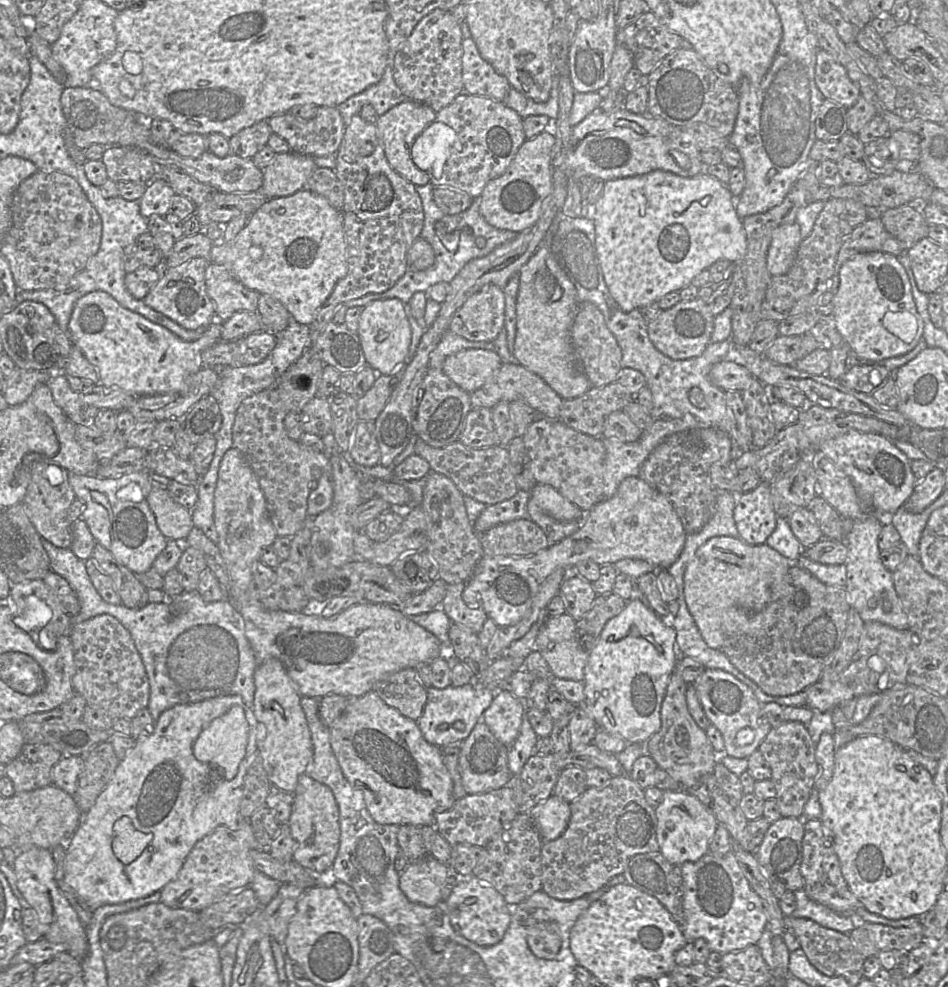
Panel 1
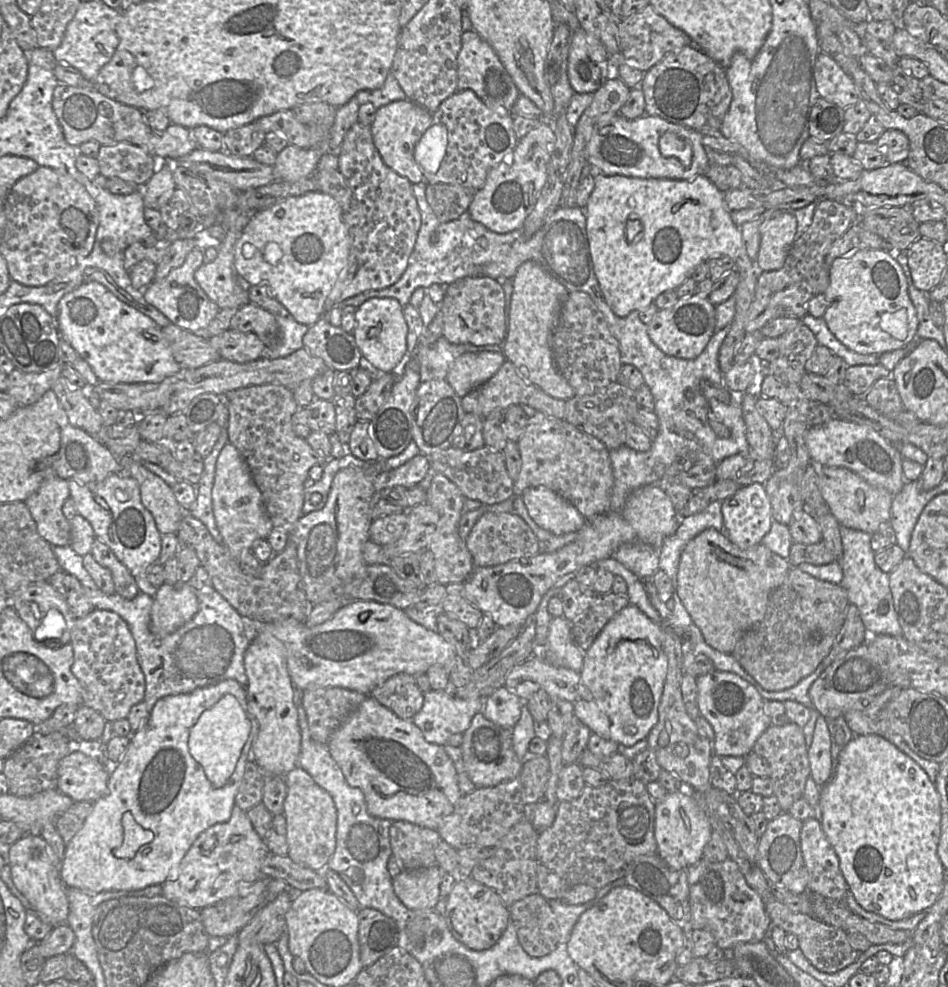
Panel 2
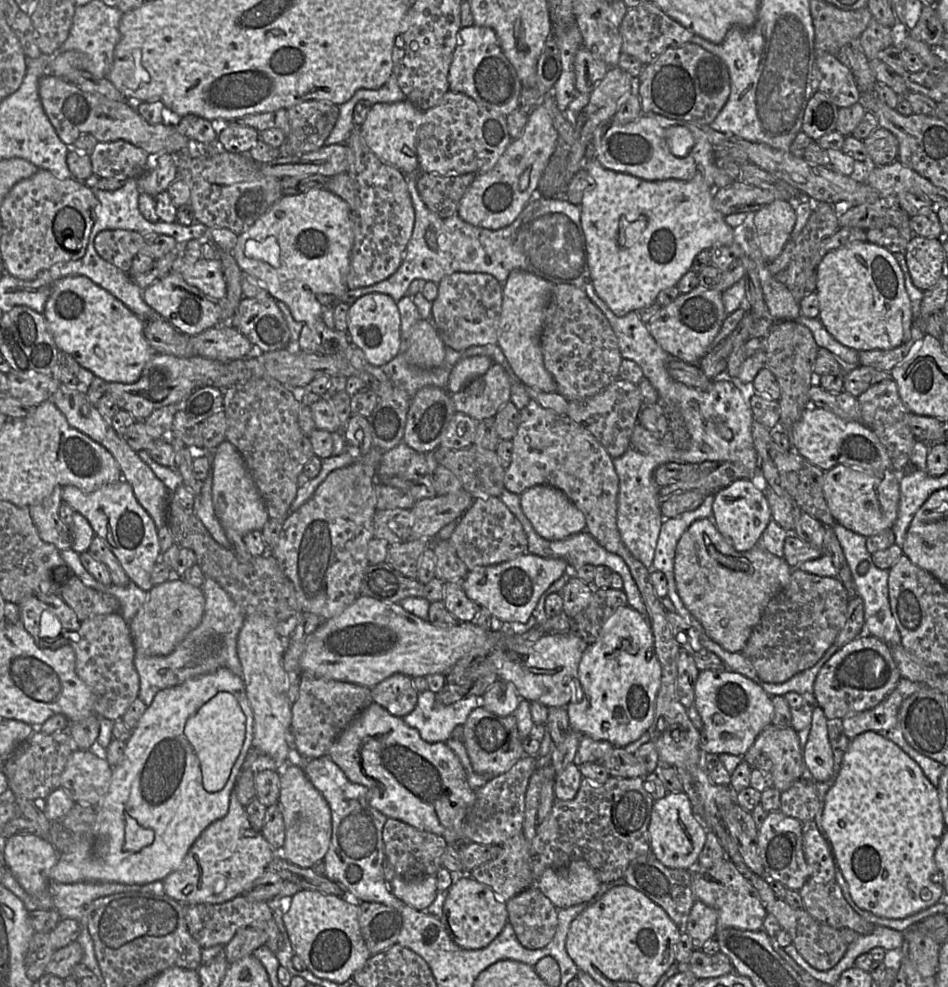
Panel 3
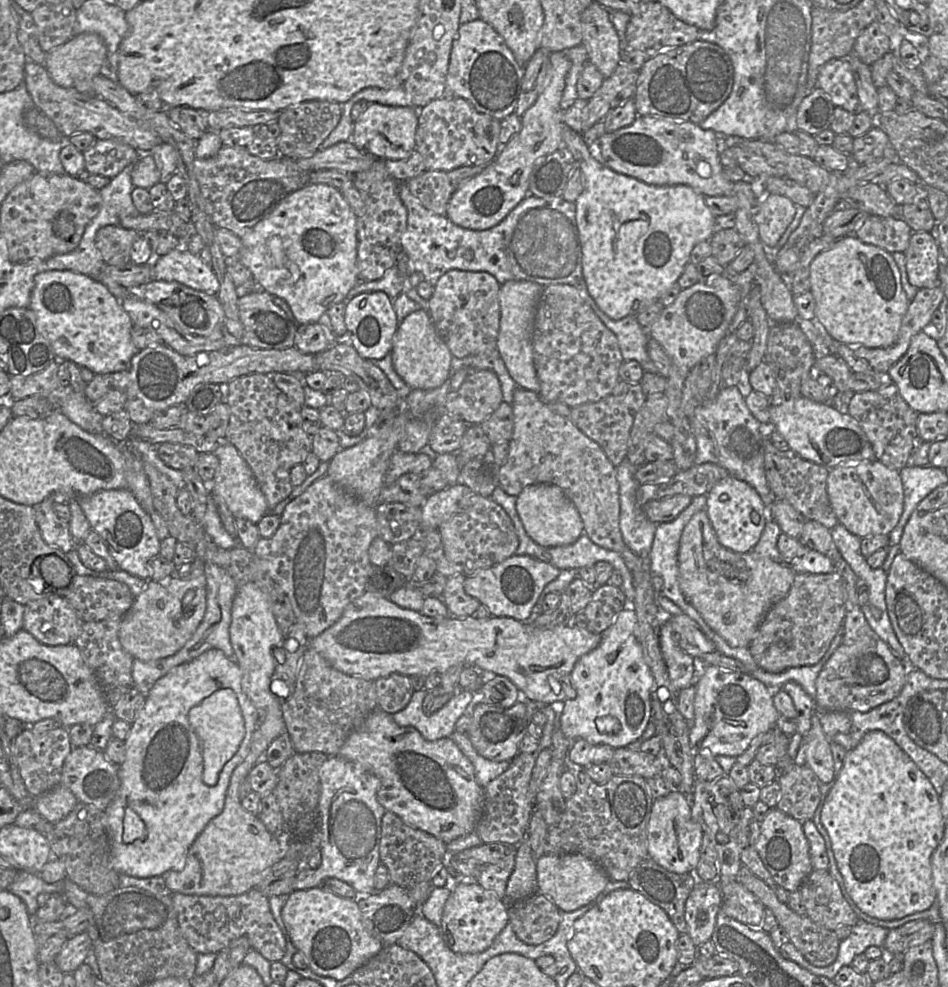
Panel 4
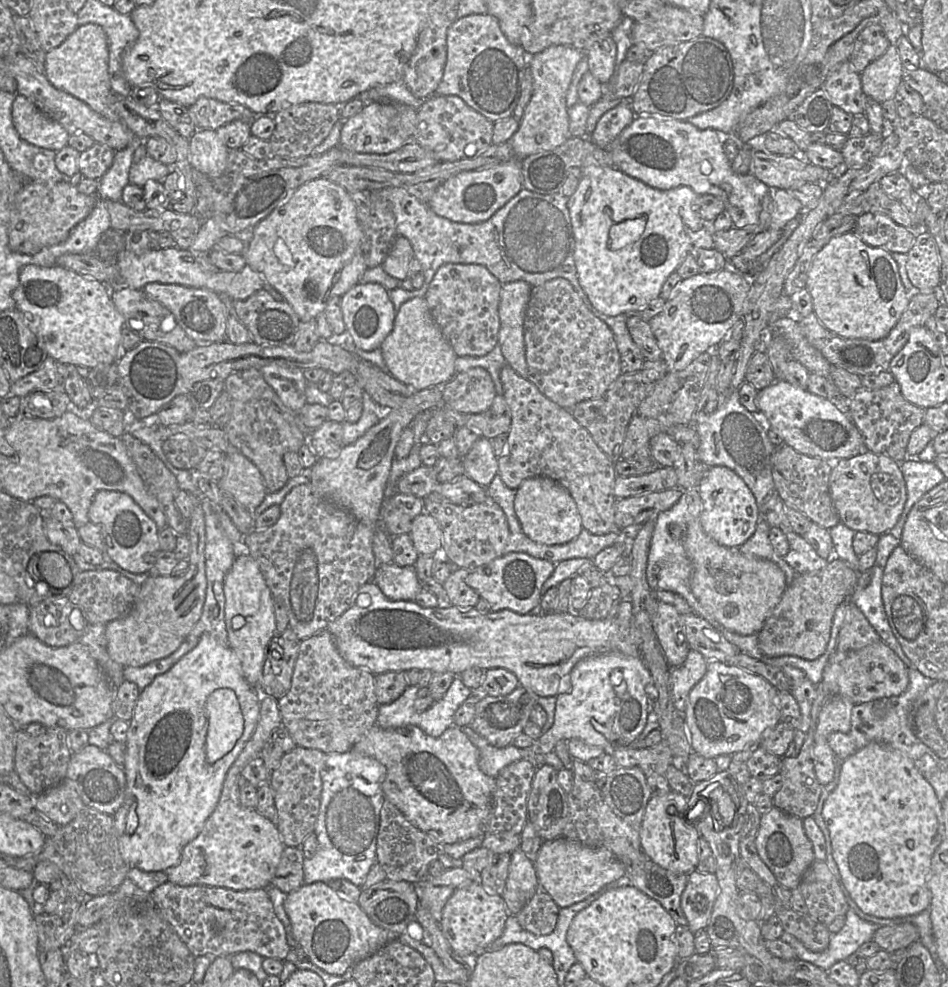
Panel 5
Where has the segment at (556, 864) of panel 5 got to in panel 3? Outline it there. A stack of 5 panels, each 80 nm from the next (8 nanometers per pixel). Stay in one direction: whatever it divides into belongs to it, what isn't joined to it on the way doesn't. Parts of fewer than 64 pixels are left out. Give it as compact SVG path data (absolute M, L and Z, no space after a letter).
M582 859L570 862L565 868L547 868L536 881L536 887L558 909L589 901L601 884L593 868Z

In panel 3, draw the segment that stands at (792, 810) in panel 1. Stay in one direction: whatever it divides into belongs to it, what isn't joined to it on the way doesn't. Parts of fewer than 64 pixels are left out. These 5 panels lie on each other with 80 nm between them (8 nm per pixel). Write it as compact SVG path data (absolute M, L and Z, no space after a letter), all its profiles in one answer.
M767 726L757 736L743 756L743 761L753 769L760 755L766 755L773 763L771 775L774 786L781 793L802 778L806 765L798 732L793 727Z

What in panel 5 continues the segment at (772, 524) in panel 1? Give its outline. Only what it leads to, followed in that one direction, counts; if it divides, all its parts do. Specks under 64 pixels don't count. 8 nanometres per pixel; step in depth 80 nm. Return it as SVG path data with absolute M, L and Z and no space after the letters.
M725 466L708 467L699 481L698 492L702 502L701 526L718 544L739 548L754 534L759 522L756 500L745 482L734 471Z

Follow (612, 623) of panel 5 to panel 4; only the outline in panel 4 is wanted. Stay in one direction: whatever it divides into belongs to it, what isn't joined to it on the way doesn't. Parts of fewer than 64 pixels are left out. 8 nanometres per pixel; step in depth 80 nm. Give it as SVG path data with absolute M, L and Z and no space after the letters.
M364 591L347 606L332 626L309 641L309 647L317 651L336 670L370 681L393 673L408 677L442 674L457 664L479 667L483 671L491 671L509 678L525 699L552 704L567 699L566 685L569 684L568 679L574 665L582 655L596 648L601 639L601 634L578 628L573 623L541 629L511 617L427 617L420 612L402 608L374 592Z

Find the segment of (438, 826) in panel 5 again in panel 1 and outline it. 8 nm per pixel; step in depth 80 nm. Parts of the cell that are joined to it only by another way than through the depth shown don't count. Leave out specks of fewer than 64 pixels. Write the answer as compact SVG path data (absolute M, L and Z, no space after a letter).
M371 690L351 700L330 726L330 744L342 773L350 785L363 792L370 816L379 824L435 826L435 816L454 803L453 781L443 762L441 748L428 743L417 721L403 716Z

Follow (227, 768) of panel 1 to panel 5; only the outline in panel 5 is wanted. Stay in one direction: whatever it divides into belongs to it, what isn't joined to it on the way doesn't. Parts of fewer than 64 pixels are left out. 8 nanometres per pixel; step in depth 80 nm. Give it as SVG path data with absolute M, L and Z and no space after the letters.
M220 688L211 693L206 708L206 760L212 764L233 749L243 734L244 719L238 698L230 688Z

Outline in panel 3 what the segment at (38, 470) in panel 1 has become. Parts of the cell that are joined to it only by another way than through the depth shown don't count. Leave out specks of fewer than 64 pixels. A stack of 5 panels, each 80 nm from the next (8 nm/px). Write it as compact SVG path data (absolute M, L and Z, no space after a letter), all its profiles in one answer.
M56 486L41 503L30 507L30 515L39 536L45 542L53 544L59 551L72 547L70 527L59 516L62 488Z

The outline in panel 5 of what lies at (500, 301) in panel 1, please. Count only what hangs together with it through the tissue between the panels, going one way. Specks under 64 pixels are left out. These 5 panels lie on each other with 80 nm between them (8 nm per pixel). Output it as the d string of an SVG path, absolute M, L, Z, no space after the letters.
M445 264L435 273L424 299L457 357L482 357L498 344L502 284L478 264Z

